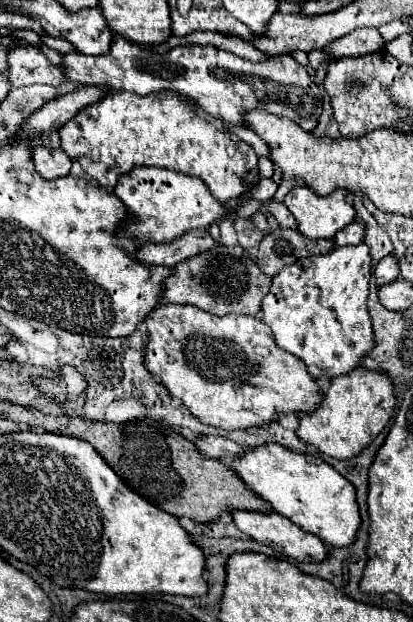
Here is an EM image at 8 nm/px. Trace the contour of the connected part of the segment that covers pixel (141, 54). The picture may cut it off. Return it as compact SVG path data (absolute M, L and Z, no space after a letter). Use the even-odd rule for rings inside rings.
M118 35L106 57L66 53L62 55L60 67L72 83L102 85L110 91L132 91L138 95L174 91L198 105L202 113L234 125L240 123L244 111L264 109L292 119L304 131L312 131L322 113L322 89L312 81L306 67L298 65L290 55L276 55L268 61L252 63L210 45L180 45L166 53L156 53Z

